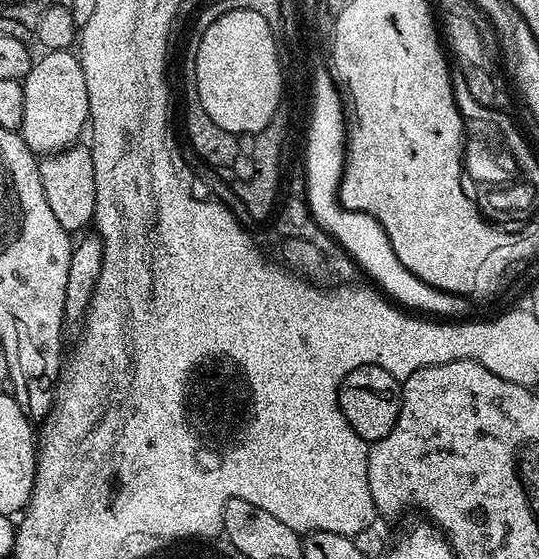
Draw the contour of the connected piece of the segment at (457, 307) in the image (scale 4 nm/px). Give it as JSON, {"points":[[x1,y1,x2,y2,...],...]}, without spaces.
{"points":[[306,177,308,207,322,232,327,237,328,235,336,237,340,247,376,281,374,284,392,302,398,303,404,310,418,311,423,315,438,315,443,319,466,318,470,314,467,312,471,309,470,303,467,302,468,298,458,293,442,293,437,287,417,279,417,275,413,275,413,271,409,271,409,267,405,267,401,263,401,259,397,259,381,223,377,223,377,219,373,219,361,211,346,209,339,202,341,179,335,179,335,182,313,181,313,177]]}

